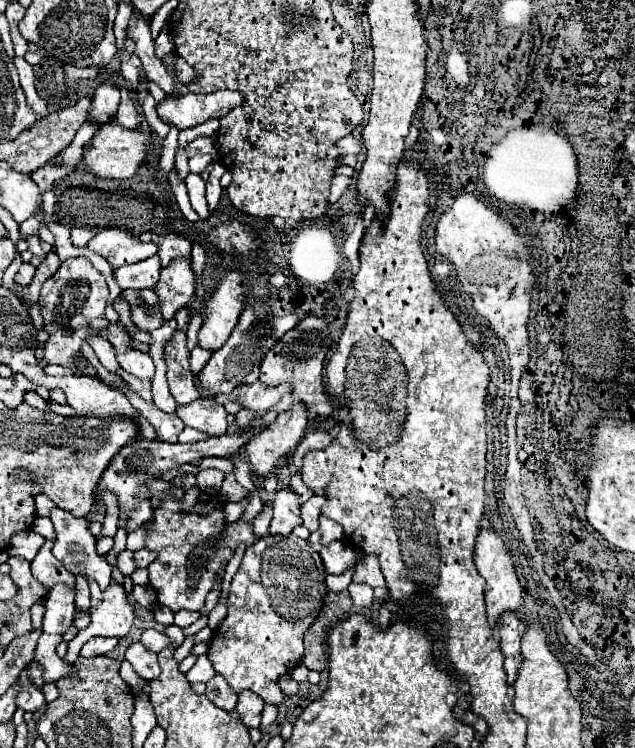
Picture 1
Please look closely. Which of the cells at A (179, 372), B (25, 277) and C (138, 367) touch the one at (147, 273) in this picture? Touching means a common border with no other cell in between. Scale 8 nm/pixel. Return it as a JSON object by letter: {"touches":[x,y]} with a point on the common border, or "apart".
{"A":"apart","B":"apart","C":"apart"}

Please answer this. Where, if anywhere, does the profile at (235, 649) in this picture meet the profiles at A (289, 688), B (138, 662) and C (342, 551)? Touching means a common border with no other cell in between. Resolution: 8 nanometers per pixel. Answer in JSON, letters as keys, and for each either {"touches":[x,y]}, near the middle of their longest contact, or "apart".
{"A":{"touches":[280,686]},"B":"apart","C":{"touches":[322,561]}}

